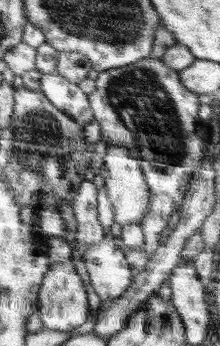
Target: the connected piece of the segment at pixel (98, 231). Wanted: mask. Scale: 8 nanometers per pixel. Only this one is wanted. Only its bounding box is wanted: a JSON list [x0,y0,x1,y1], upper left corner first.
[71,179,105,258]

